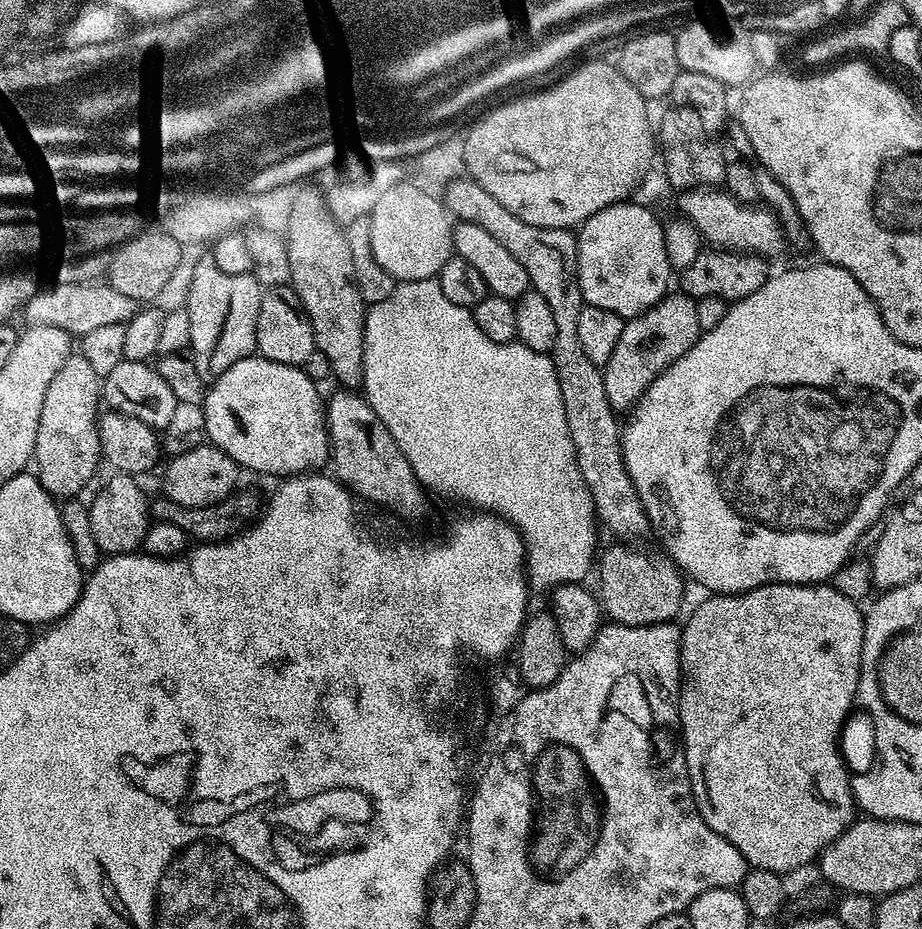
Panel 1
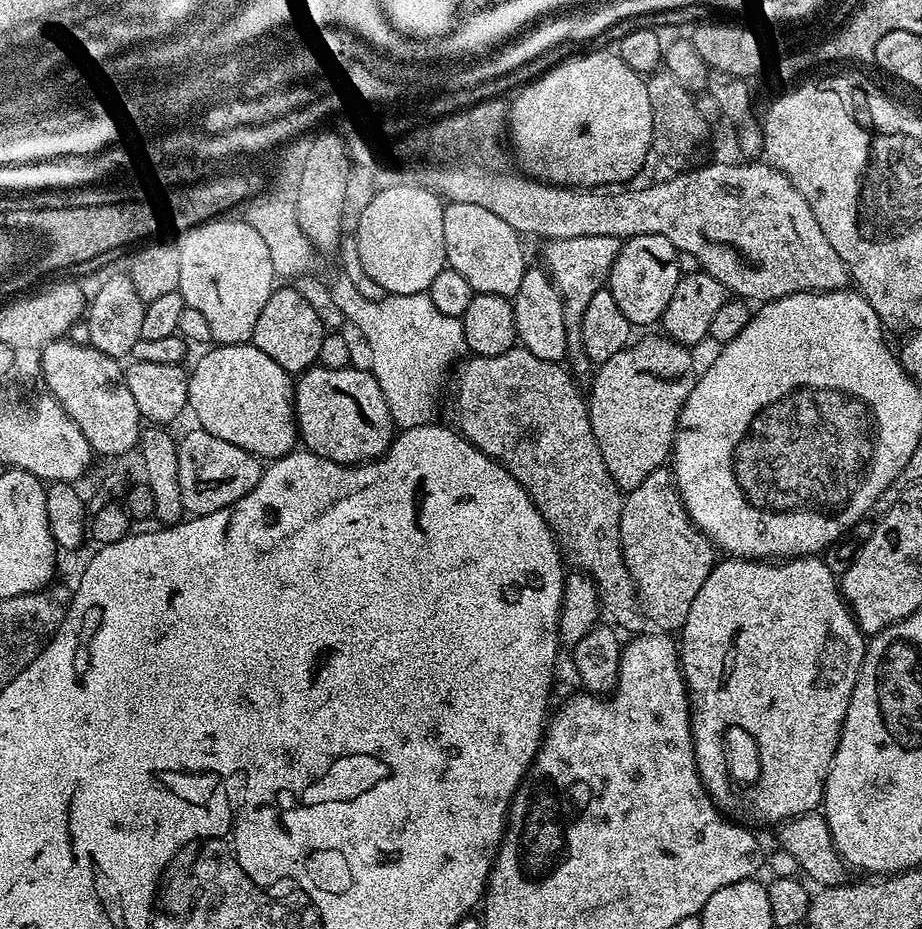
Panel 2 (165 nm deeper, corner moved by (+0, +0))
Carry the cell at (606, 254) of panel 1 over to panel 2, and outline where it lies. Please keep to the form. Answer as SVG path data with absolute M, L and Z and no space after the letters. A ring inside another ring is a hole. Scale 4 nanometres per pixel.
M642 234L631 236L621 243L606 287L610 294L614 294L614 302L618 302L618 307L622 309L622 314L626 314L628 321L633 326L640 326L652 324L655 320L657 323L663 317L680 277L679 252L670 238L662 238L662 234Z

